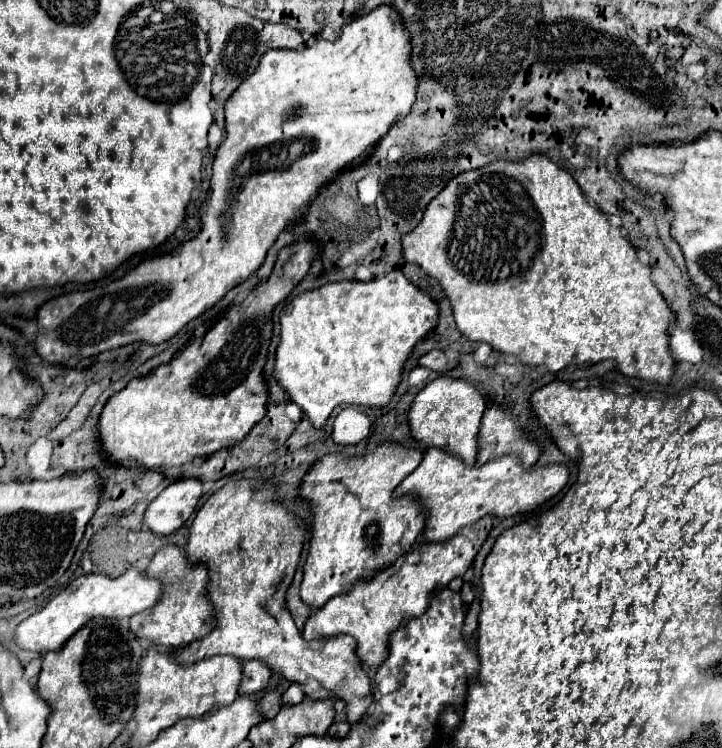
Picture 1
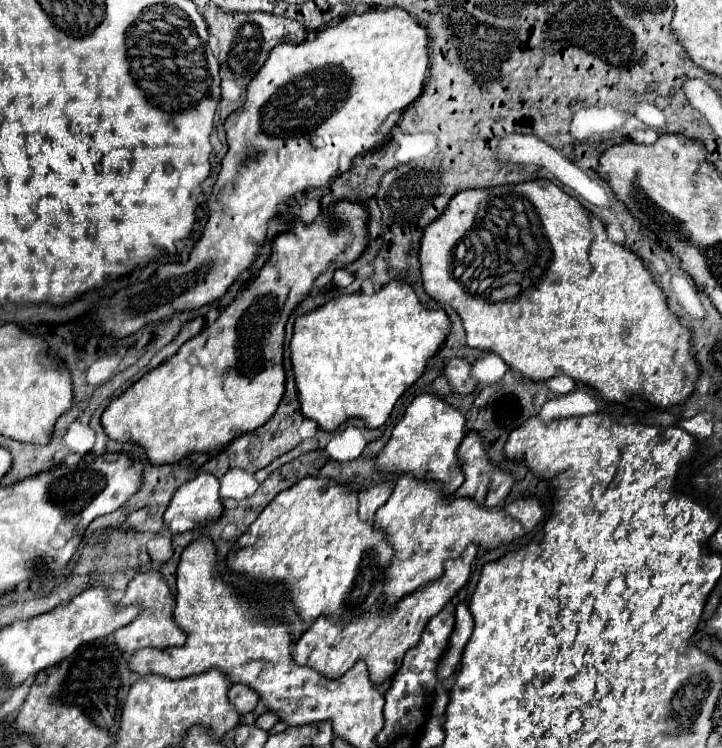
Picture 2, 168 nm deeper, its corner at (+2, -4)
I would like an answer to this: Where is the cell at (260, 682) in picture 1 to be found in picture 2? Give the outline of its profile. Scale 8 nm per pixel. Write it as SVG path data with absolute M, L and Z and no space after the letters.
M235 684L229 690L229 700L233 702L233 706L237 708L239 714L247 714L247 712L255 710L259 696L251 688L247 688L247 684Z

